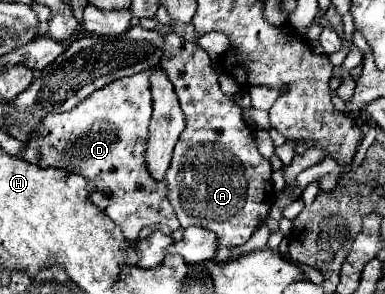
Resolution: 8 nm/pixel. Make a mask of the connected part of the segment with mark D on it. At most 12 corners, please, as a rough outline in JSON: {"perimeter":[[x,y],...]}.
{"perimeter":[[150,75],[48,115],[20,155],[82,175],[136,241],[180,229],[144,157]]}

